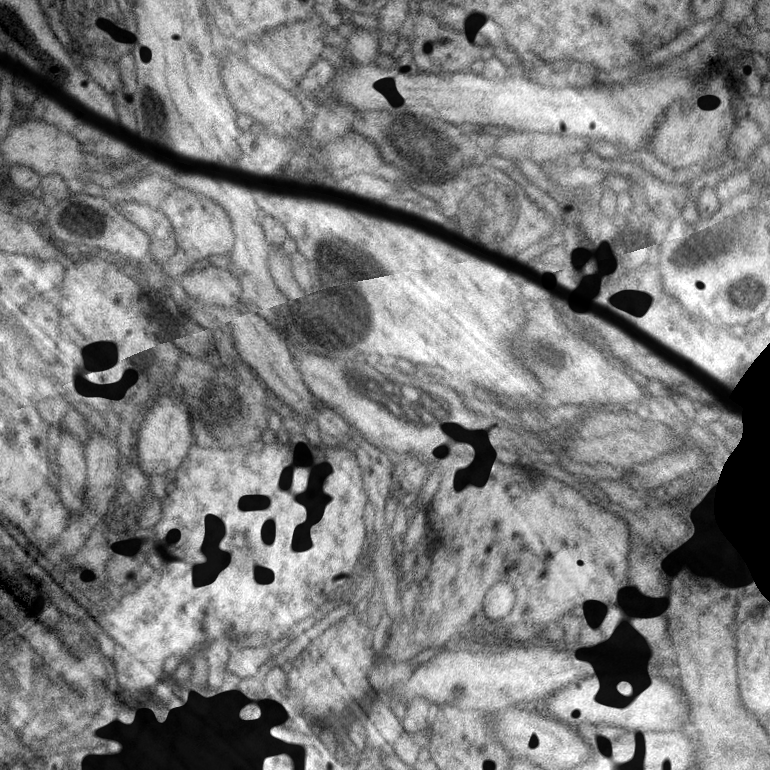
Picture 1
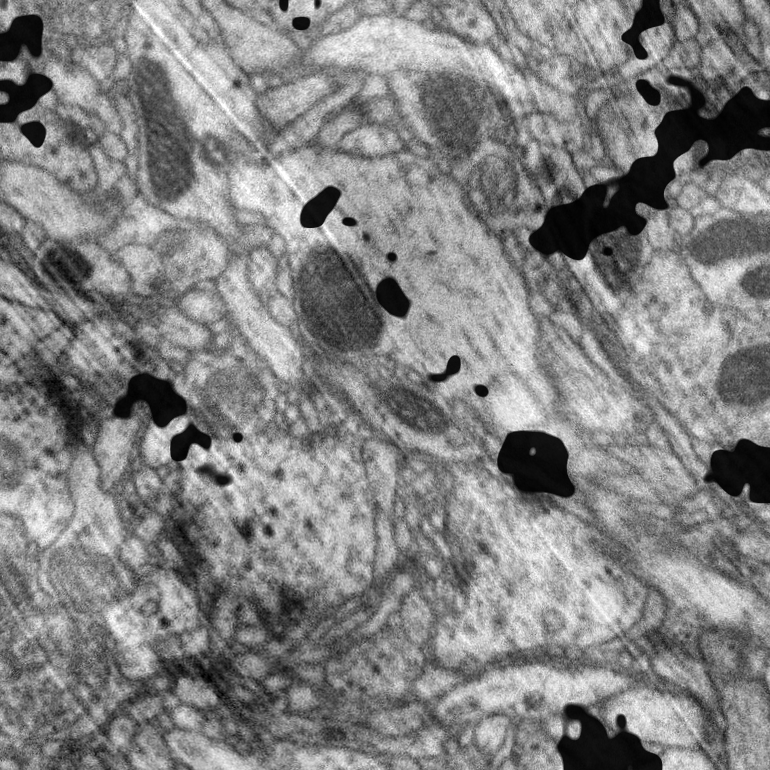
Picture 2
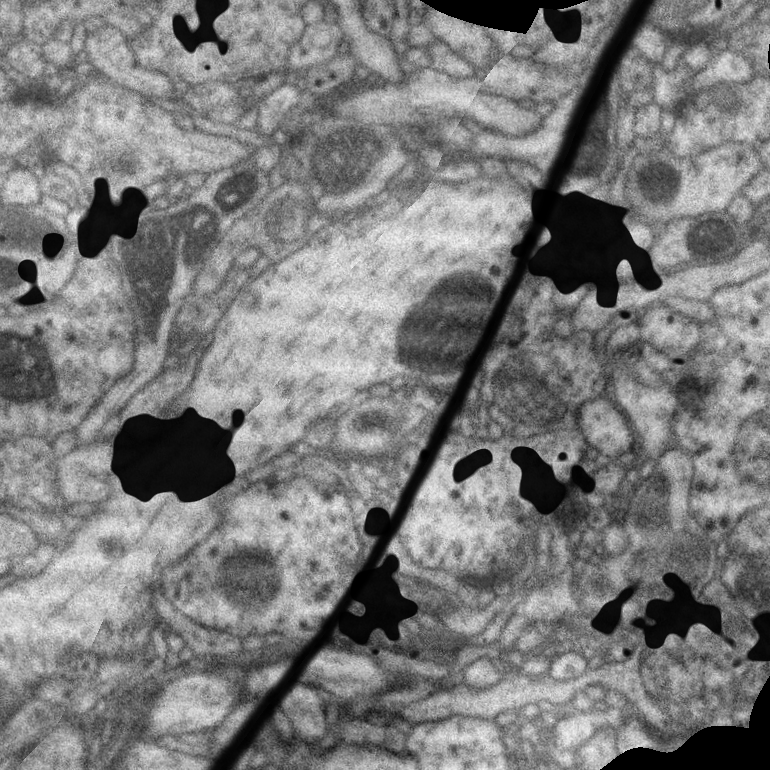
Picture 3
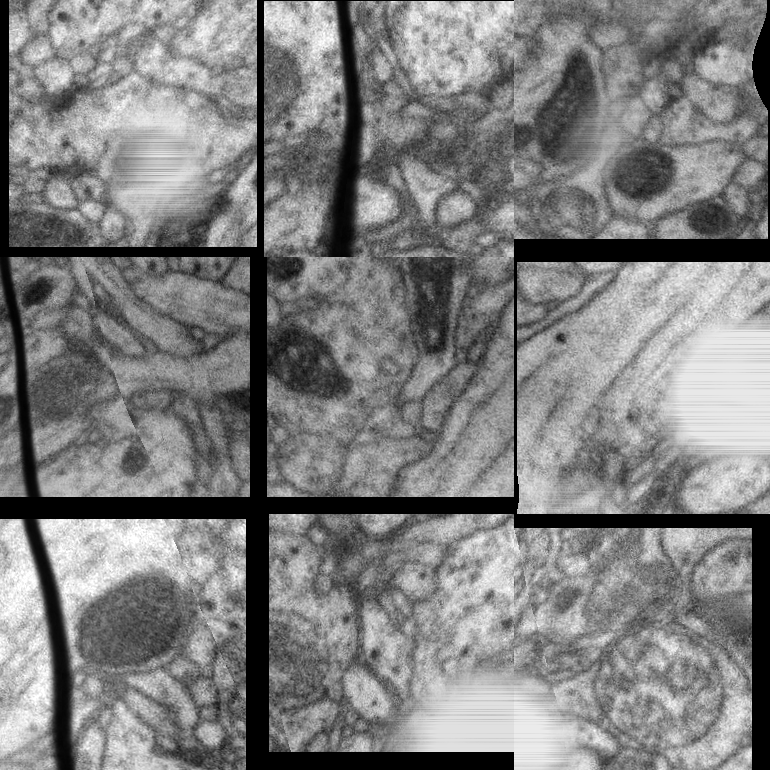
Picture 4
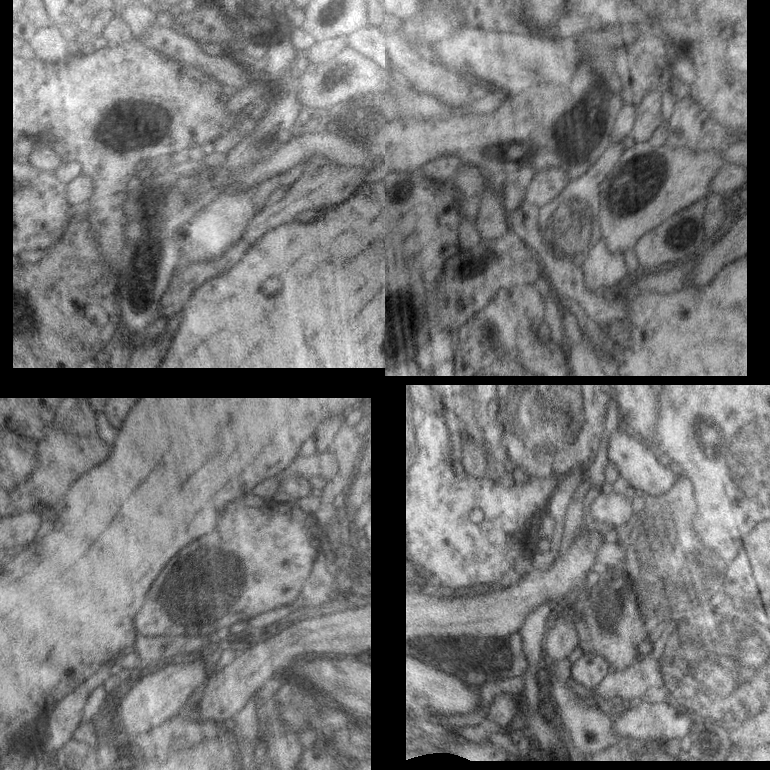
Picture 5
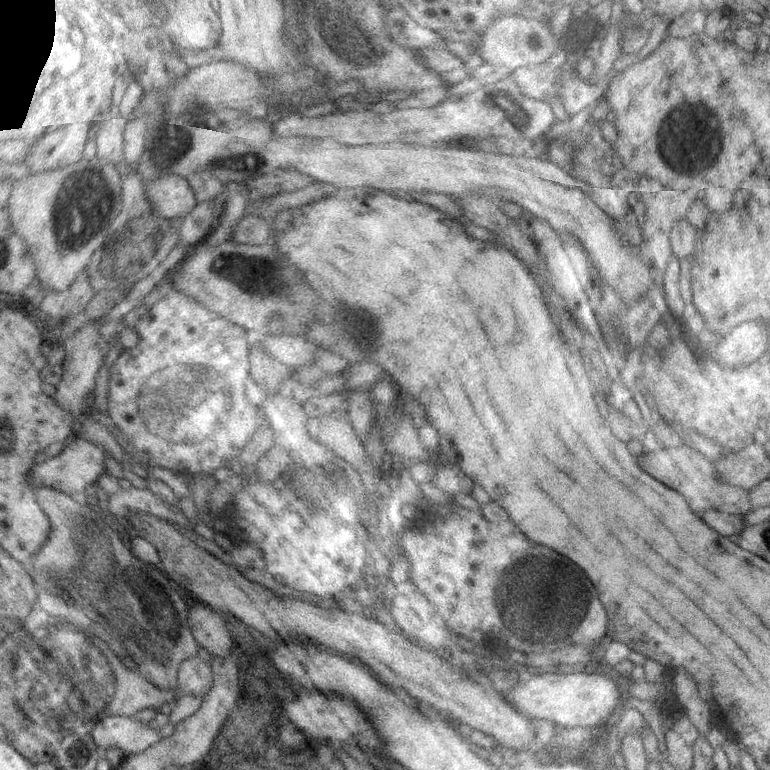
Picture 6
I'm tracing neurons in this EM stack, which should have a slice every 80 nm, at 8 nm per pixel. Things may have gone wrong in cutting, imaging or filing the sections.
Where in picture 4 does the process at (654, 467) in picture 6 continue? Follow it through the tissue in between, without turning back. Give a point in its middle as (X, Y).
(372, 476)

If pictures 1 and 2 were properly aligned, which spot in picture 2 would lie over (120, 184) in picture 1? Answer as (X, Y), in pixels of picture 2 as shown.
(102, 223)

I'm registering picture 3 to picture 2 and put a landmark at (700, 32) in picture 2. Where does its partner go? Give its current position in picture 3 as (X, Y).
(46, 30)

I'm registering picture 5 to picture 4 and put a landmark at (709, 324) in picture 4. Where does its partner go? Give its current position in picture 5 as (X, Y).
(134, 568)

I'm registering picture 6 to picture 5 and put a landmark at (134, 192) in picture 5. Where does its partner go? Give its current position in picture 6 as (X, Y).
(636, 231)

